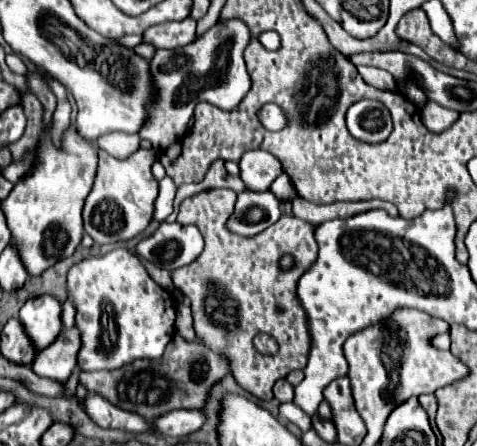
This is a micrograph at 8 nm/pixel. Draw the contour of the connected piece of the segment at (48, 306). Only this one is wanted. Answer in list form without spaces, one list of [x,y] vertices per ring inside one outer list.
[[[39,295],[29,301],[19,311],[19,321],[31,337],[35,349],[45,349],[55,341],[61,331],[61,305],[53,295]]]

